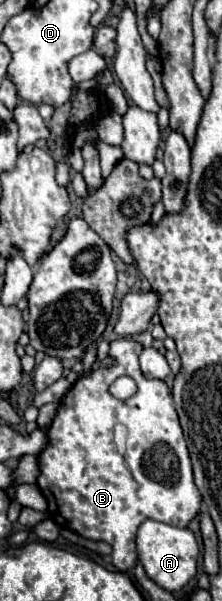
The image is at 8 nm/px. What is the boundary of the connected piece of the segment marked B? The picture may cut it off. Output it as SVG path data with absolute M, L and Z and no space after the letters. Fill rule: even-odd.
M117 339L111 343L111 349L109 349L109 355L113 355L117 359L117 365L111 367L111 369L93 369L93 363L95 363L95 355L97 351L95 349L87 349L81 363L83 363L83 373L81 377L75 381L75 385L69 389L69 393L63 397L61 405L59 405L59 411L51 423L51 427L47 429L47 445L45 449L37 455L37 461L39 461L39 477L37 477L37 487L41 489L41 493L45 495L49 507L47 507L47 513L49 517L59 525L59 527L65 527L65 529L71 529L75 533L79 533L81 537L85 539L93 539L93 541L105 541L113 547L113 565L119 569L119 571L131 571L135 565L137 565L137 551L135 551L135 533L137 533L137 527L145 521L145 519L157 519L161 523L169 523L169 525L175 525L175 527L187 527L189 521L199 513L201 509L201 493L199 489L195 487L193 483L193 471L191 471L191 461L189 461L189 451L187 451L187 443L185 443L185 437L183 437L183 431L181 431L181 425L179 425L179 417L175 413L175 407L173 407L173 397L171 397L171 391L169 387L165 385L163 379L145 379L145 375L141 375L141 369L139 369L139 363L137 363L137 355L141 353L143 345L135 339ZM121 375L127 375L131 377L135 383L137 383L137 393L125 401L117 401L107 389L109 385L121 377Z

